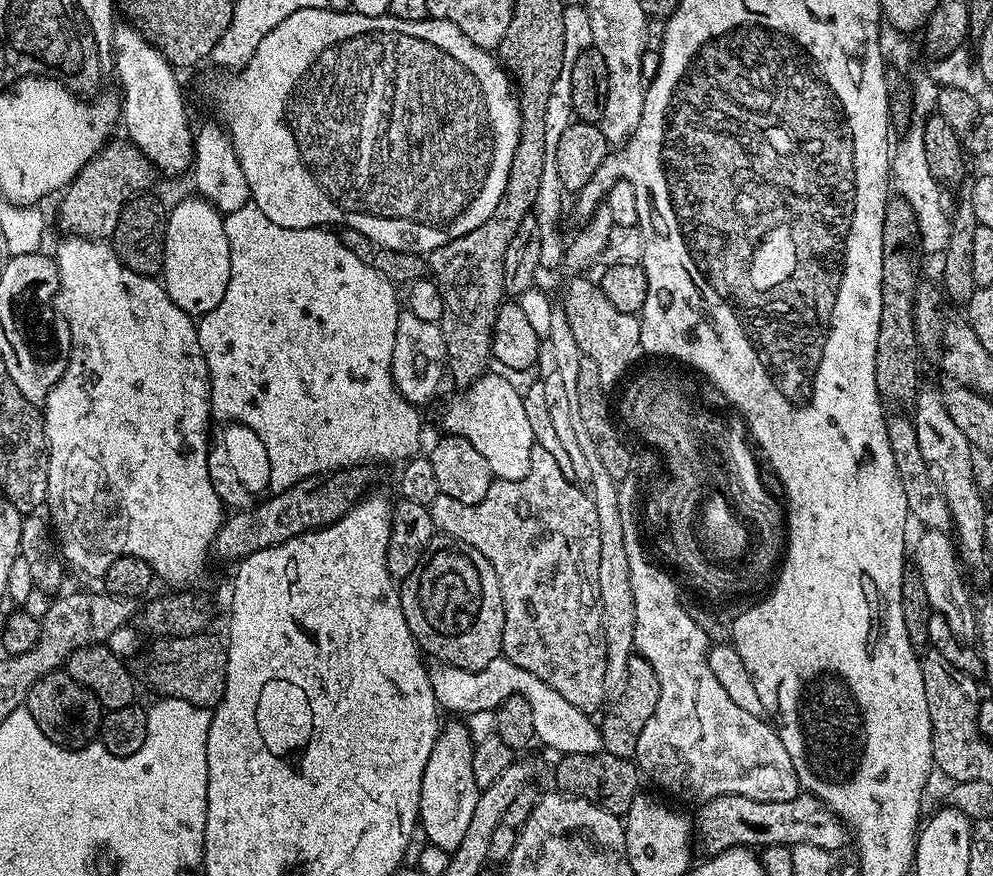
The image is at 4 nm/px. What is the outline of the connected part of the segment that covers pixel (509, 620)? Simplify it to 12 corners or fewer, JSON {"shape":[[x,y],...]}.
{"shape":[[533,443],[437,533],[502,590],[503,659],[592,714],[604,695],[598,514]]}

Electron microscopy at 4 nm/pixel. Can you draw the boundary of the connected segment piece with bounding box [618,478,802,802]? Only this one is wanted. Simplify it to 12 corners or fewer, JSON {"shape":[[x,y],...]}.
{"shape":[[619,481],[634,649],[658,674],[639,771],[676,796],[795,800],[767,719],[738,710]]}

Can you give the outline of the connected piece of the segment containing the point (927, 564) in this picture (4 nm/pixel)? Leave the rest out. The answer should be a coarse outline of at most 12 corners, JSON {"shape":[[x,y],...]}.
{"shape":[[924,528],[914,567],[933,612],[977,639],[974,600],[948,532]]}

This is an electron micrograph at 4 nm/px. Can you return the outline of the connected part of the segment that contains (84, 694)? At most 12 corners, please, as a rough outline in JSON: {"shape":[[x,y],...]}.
{"shape":[[67,671],[40,676],[26,709],[63,748],[97,739],[100,704]]}

